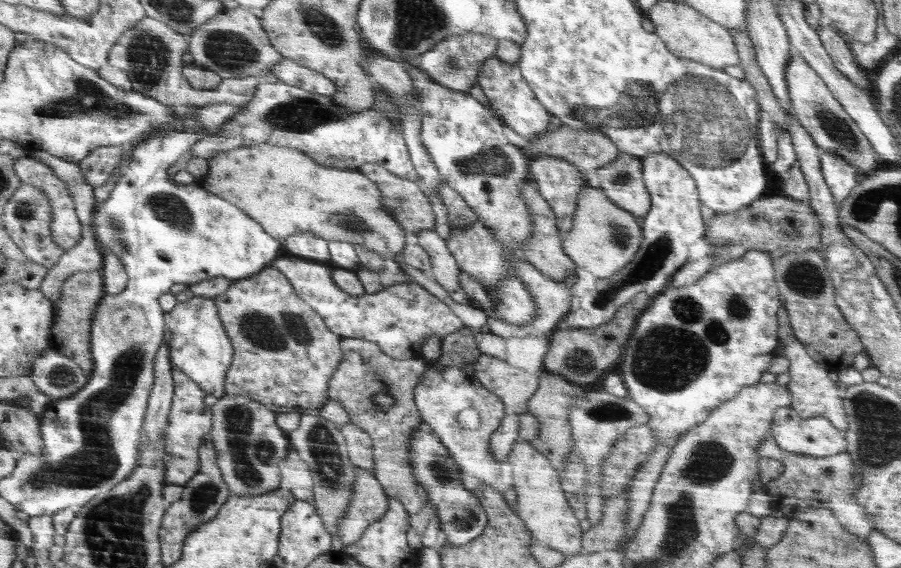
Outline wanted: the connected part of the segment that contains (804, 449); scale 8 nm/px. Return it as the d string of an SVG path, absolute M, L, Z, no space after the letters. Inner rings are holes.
M789 406L777 411L769 438L788 452L808 456L832 456L845 452L847 447L843 432L838 432L826 418L800 418Z

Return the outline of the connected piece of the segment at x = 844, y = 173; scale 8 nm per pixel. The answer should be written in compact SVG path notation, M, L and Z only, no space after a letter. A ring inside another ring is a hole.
M821 152L821 171L835 203L840 204L859 181L857 170L840 154Z

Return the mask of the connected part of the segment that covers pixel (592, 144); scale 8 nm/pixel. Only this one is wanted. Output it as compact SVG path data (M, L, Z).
M565 124L560 127L551 125L547 132L537 136L534 140L528 140L528 144L521 149L527 157L542 156L542 154L560 157L575 166L578 165L578 168L582 168L582 170L598 170L598 168L608 166L619 155L619 150L605 134L597 130L576 130Z

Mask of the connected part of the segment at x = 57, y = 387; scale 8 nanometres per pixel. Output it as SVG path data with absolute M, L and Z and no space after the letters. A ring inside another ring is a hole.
M49 349L37 360L31 375L42 392L58 400L74 397L91 379L76 359L55 349Z

